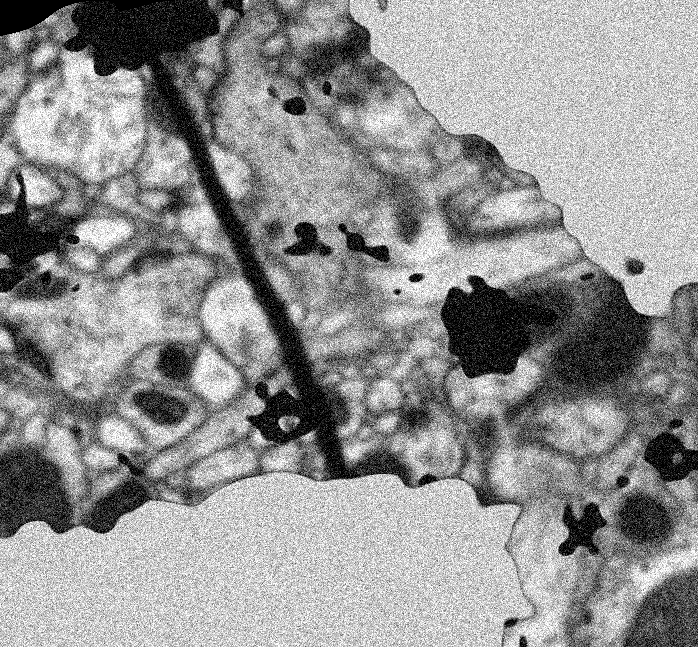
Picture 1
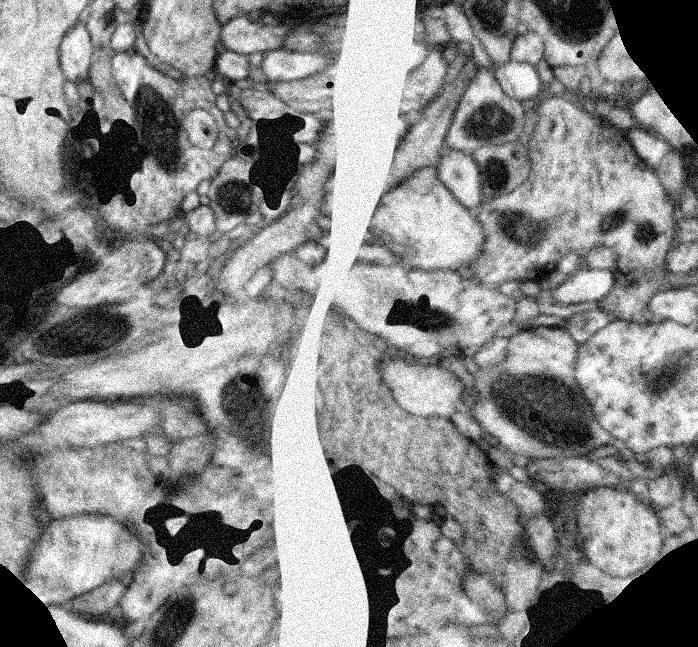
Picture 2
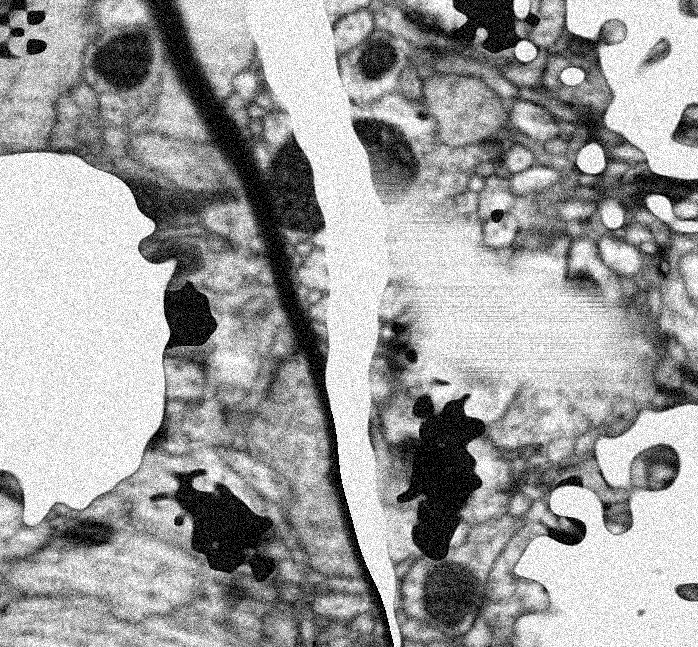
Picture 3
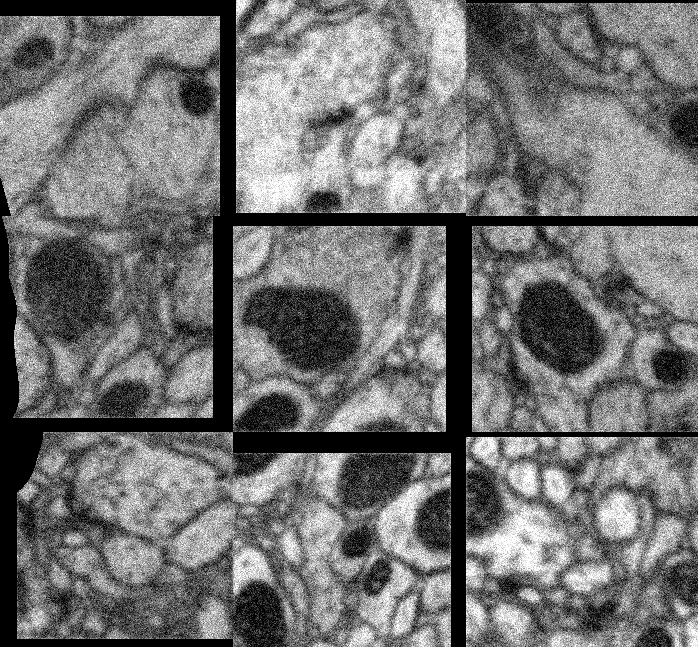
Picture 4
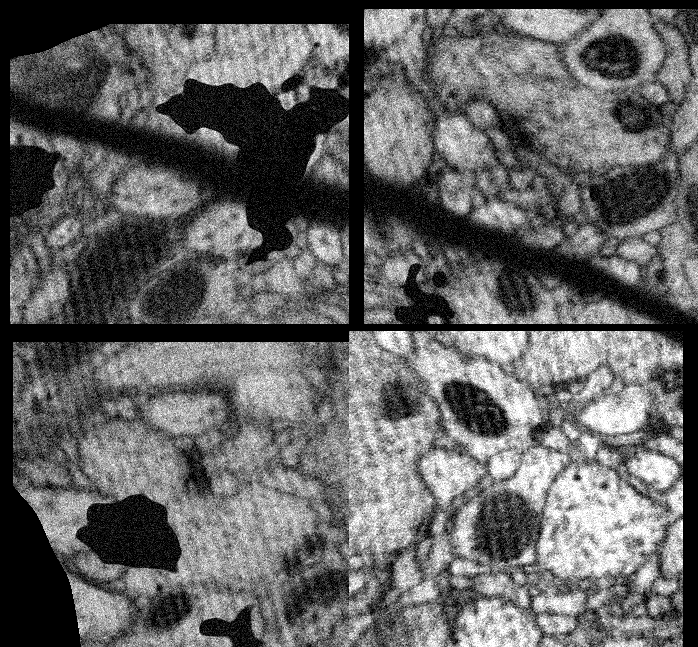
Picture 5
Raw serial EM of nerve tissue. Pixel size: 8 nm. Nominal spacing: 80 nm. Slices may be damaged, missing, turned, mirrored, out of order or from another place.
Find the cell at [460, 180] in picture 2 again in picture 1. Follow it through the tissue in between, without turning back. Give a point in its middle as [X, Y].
[215, 383]

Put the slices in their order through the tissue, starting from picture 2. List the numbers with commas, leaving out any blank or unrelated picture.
2, 1, 5, 3, 4

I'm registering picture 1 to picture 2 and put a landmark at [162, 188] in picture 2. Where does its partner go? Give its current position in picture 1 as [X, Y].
[409, 459]

